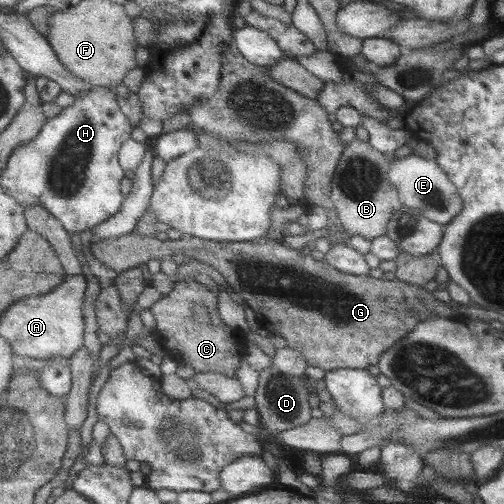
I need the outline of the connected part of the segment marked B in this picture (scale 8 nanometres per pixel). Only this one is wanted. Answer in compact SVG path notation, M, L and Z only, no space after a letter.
M355 139L345 147L335 171L331 200L342 226L351 236L358 235L370 241L384 236L393 216L404 206L399 192L389 182L391 167L392 161L369 141Z

